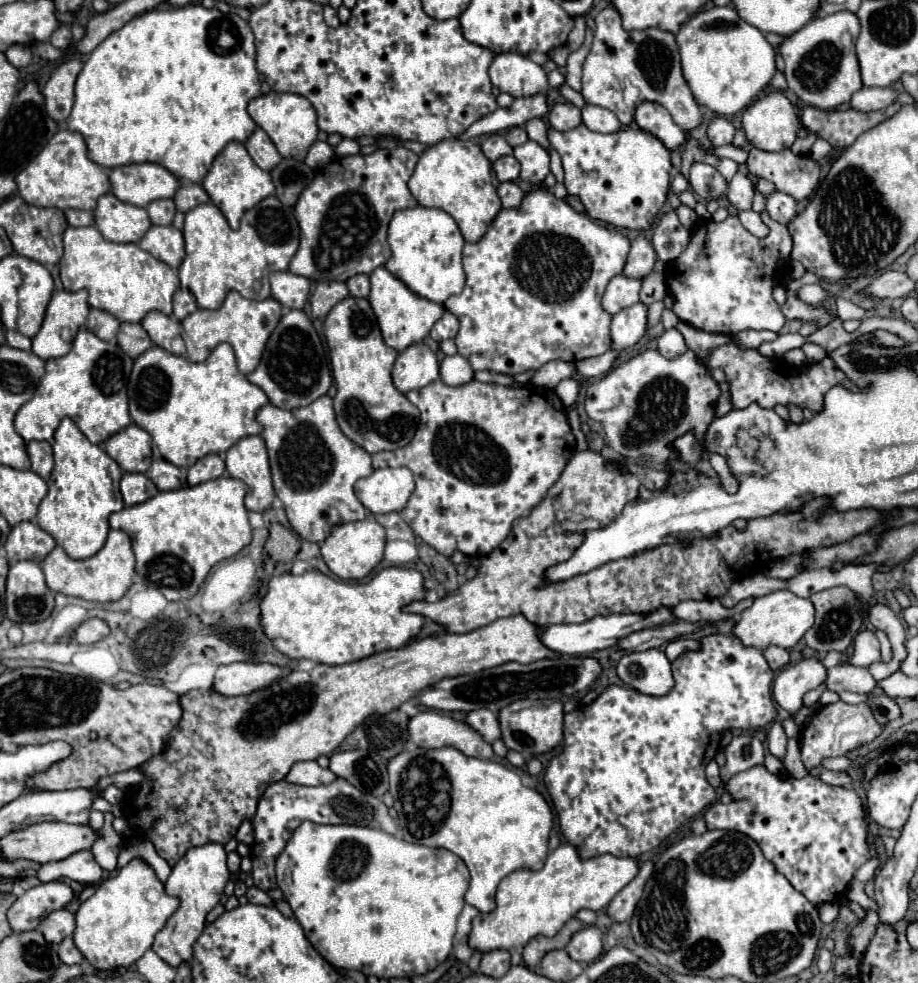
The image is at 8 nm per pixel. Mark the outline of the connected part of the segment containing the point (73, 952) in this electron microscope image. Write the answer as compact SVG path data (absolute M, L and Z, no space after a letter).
M65 938L65 940L57 946L57 952L59 952L61 962L65 962L65 964L81 964L81 962L83 962L83 954L81 954L79 948L75 946L73 938Z

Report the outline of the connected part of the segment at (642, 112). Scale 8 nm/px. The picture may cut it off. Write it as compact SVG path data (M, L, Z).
M643 102L641 106L637 106L635 122L641 130L659 138L673 152L679 150L685 142L685 132L673 122L671 114L655 102Z

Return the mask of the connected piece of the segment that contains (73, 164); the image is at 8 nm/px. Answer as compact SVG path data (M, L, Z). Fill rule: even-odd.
M59 128L53 138L47 142L47 146L17 174L17 186L19 196L33 204L33 206L53 206L53 208L77 208L77 210L95 210L97 200L111 192L109 172L89 160L85 140L79 132L71 132L65 128Z

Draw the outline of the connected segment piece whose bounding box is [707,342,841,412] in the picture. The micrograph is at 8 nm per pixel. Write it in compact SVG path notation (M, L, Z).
M733 342L713 348L707 356L707 366L725 370L727 382L731 384L733 408L745 408L751 402L757 402L765 408L773 408L775 404L797 404L799 408L809 408L817 412L821 410L821 398L827 394L827 390L841 382L841 370L833 370L833 362L829 362L829 358L821 360L819 364L791 368L783 360L769 360L757 350L743 350Z

